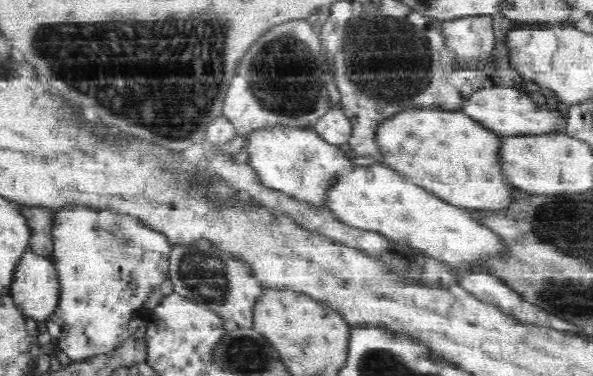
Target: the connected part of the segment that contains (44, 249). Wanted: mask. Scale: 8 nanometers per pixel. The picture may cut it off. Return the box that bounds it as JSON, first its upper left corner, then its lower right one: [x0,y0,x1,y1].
[22,205,58,264]

